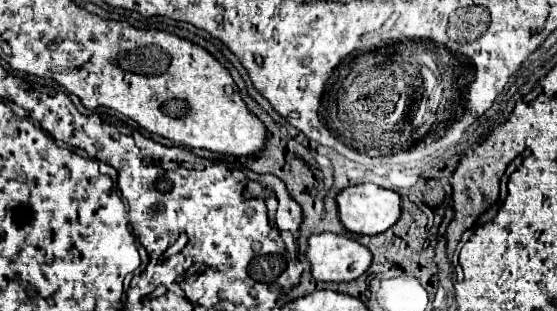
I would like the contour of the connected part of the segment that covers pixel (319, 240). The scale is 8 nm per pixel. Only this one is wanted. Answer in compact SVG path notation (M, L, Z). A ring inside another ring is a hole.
M316 234L308 238L306 258L312 264L312 276L324 282L350 282L360 278L372 254L360 242L340 234Z

